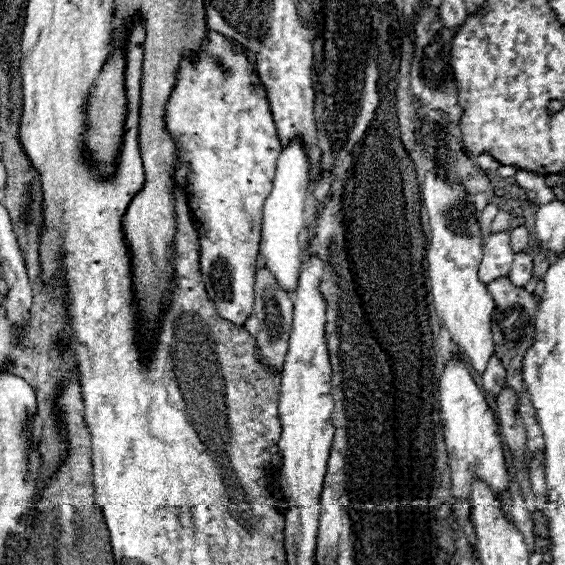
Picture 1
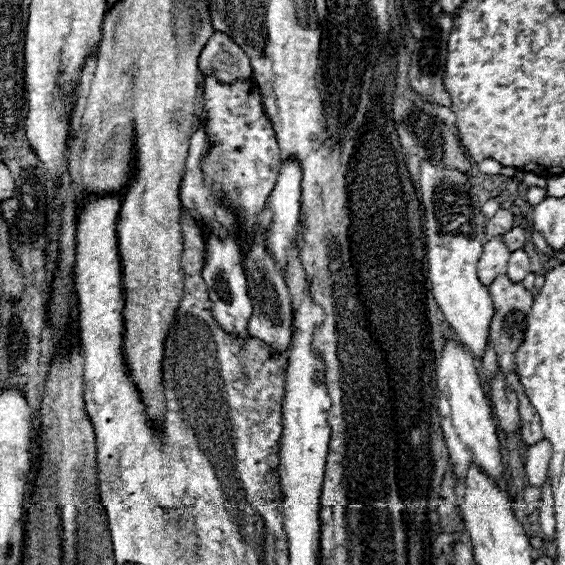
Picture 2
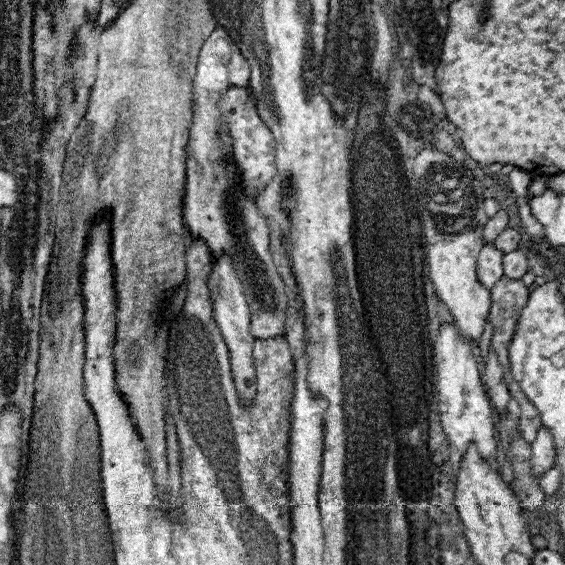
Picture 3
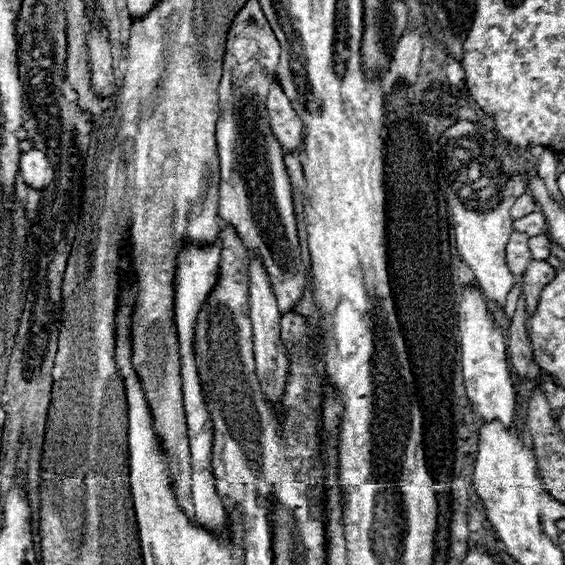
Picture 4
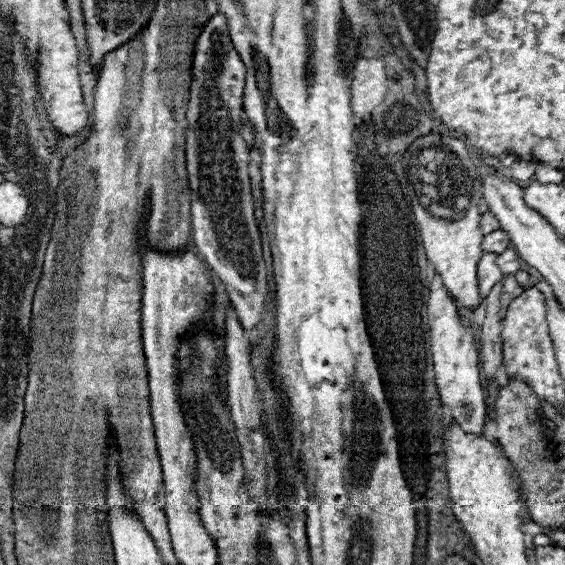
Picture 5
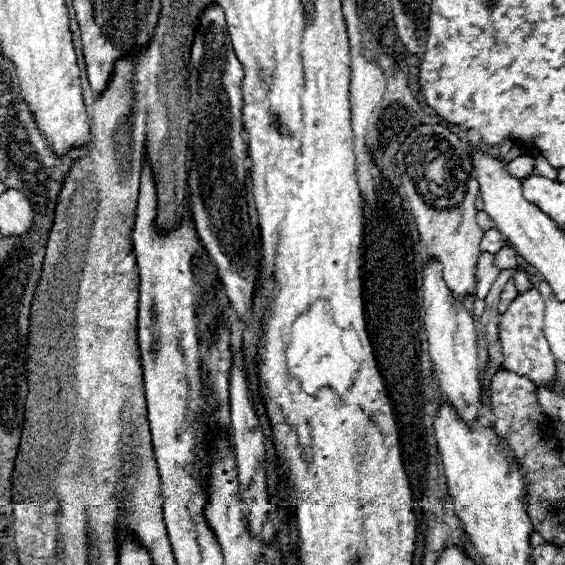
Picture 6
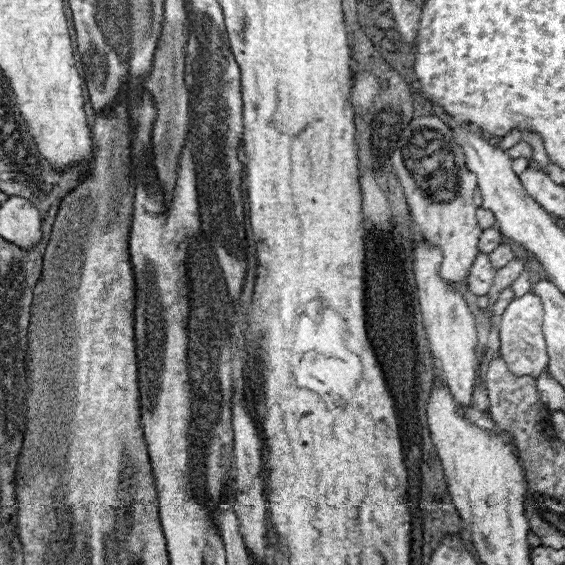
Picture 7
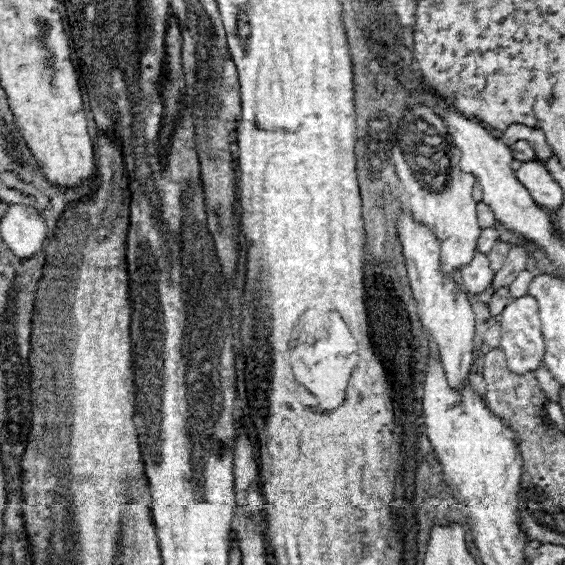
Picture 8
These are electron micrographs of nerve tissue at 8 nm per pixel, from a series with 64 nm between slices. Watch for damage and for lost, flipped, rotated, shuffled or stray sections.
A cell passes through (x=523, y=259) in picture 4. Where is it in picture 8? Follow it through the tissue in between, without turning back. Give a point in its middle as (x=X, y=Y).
(x=477, y=276)

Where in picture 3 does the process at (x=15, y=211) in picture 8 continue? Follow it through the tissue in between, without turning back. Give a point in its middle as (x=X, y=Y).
(x=5, y=195)

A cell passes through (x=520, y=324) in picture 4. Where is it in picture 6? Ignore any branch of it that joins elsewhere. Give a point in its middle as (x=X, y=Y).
(x=490, y=321)

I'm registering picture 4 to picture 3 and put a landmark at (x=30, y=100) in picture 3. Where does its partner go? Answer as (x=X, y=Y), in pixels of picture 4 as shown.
(x=62, y=74)

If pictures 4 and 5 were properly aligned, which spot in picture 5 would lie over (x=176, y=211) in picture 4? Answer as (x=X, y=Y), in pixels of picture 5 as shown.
(x=147, y=235)

